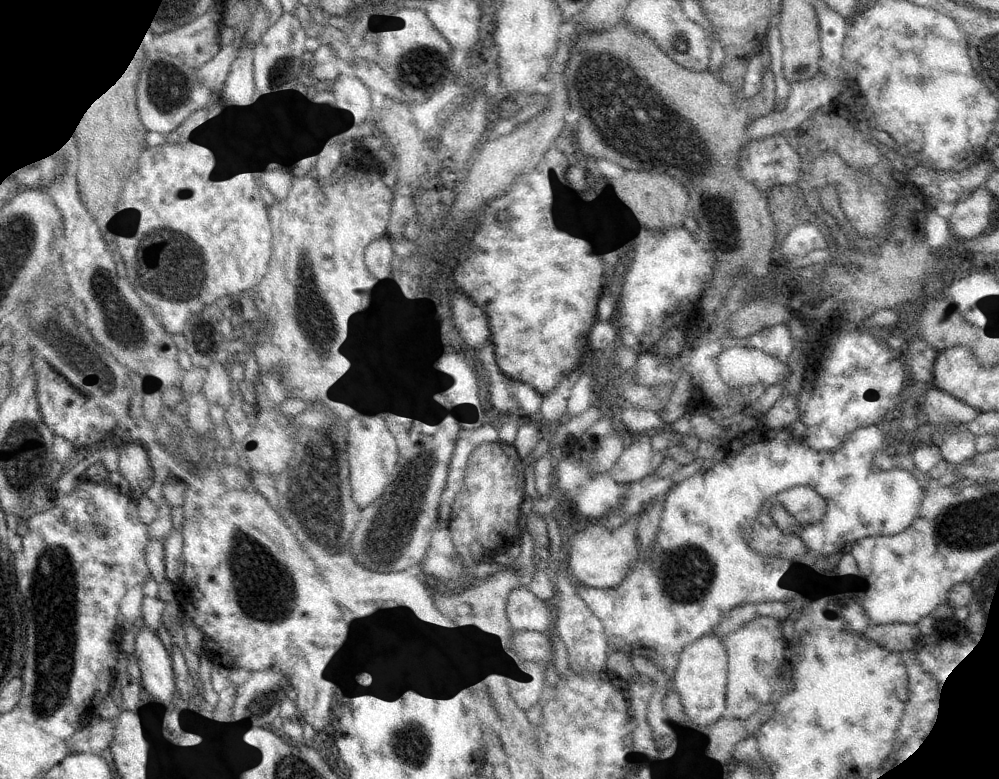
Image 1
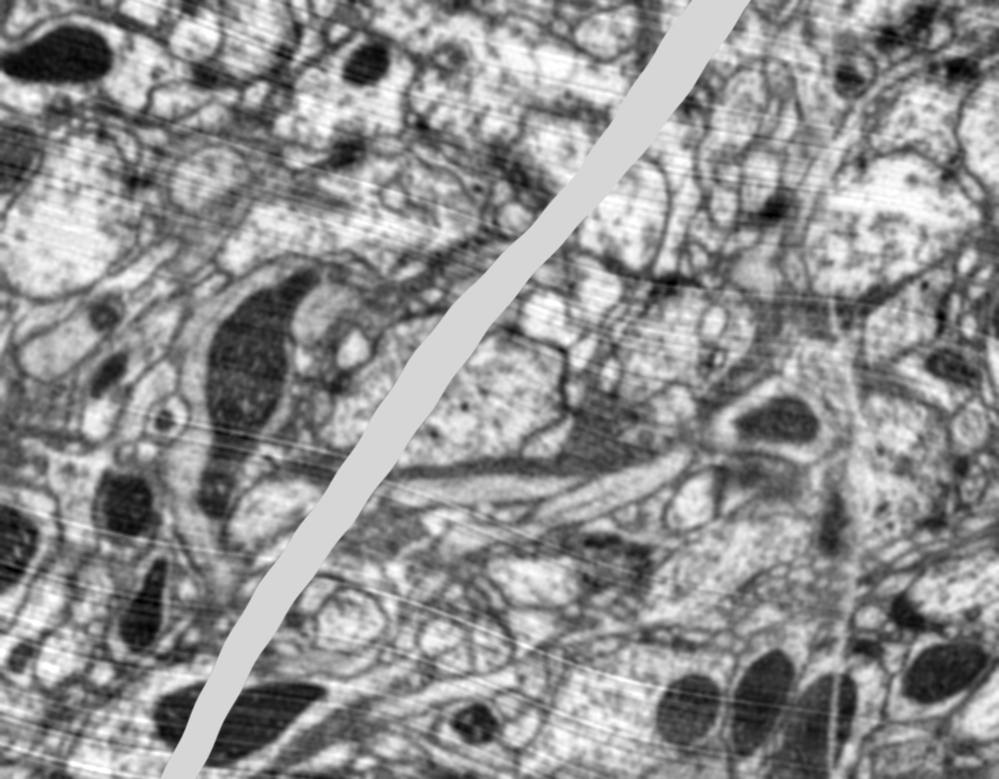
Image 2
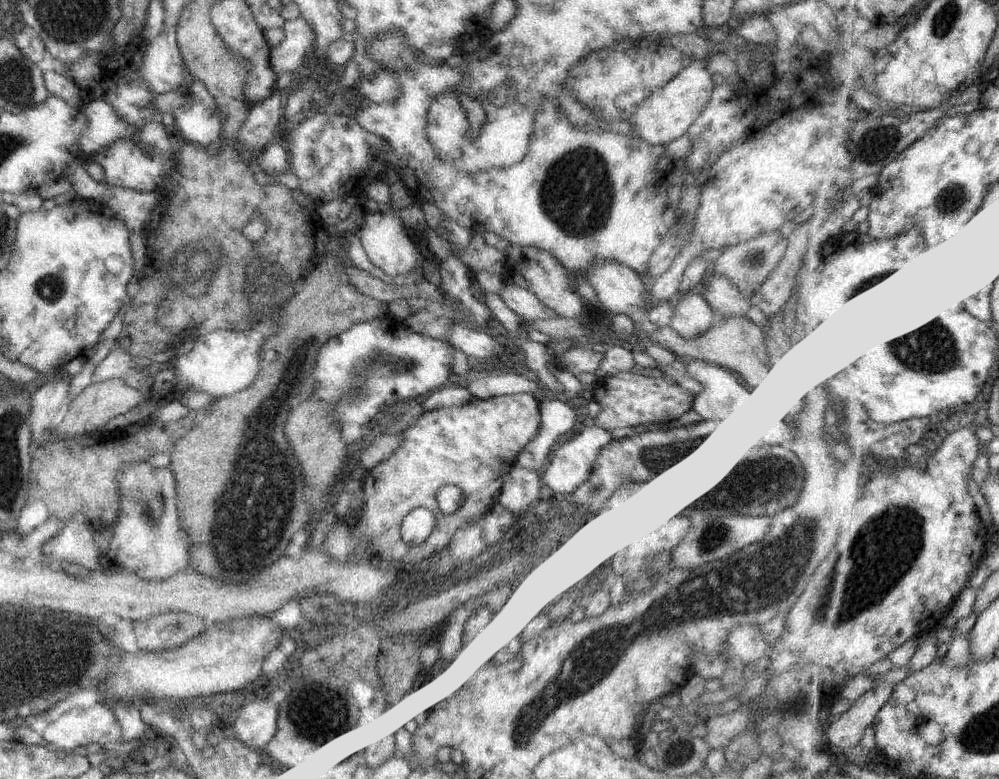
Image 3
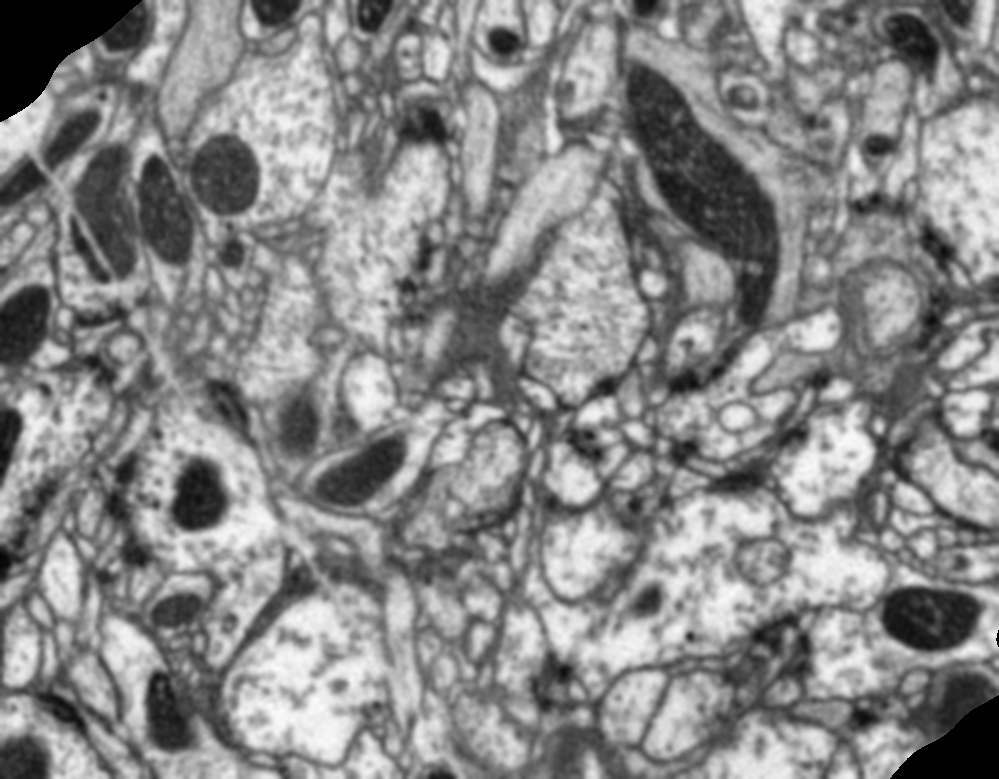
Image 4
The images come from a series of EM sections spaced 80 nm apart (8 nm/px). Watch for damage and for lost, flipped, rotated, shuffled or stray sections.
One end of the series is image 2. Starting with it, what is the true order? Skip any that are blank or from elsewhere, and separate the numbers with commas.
2, 4, 1, 3

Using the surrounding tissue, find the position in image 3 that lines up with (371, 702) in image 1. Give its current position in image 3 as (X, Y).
(921, 398)

